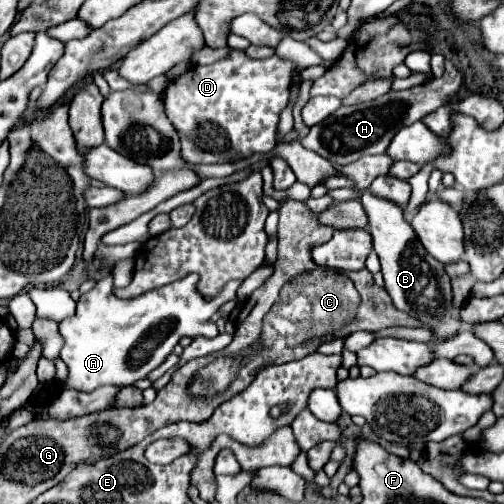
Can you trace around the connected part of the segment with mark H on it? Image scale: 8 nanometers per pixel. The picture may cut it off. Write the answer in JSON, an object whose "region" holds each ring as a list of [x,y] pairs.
{"region":[[[447,61],[445,73],[431,83],[417,85],[417,87],[411,87],[411,89],[399,91],[399,93],[389,91],[387,95],[383,95],[375,101],[369,101],[369,103],[361,103],[361,105],[351,105],[351,107],[341,105],[325,121],[311,127],[309,135],[303,139],[303,147],[319,153],[321,157],[325,157],[337,165],[349,165],[349,163],[361,159],[363,155],[383,153],[387,149],[387,143],[393,139],[393,135],[401,127],[421,121],[423,115],[441,107],[451,95],[457,93],[457,89],[461,87],[461,81],[463,81],[463,75],[453,67],[451,61]]]}

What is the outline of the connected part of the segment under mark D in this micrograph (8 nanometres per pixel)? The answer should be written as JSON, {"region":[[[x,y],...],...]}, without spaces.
{"region":[[[237,49],[207,67],[191,67],[173,79],[165,89],[163,107],[179,135],[181,159],[187,163],[235,163],[253,153],[269,153],[275,147],[279,115],[287,107],[289,85],[291,63],[275,57],[251,59]]]}

